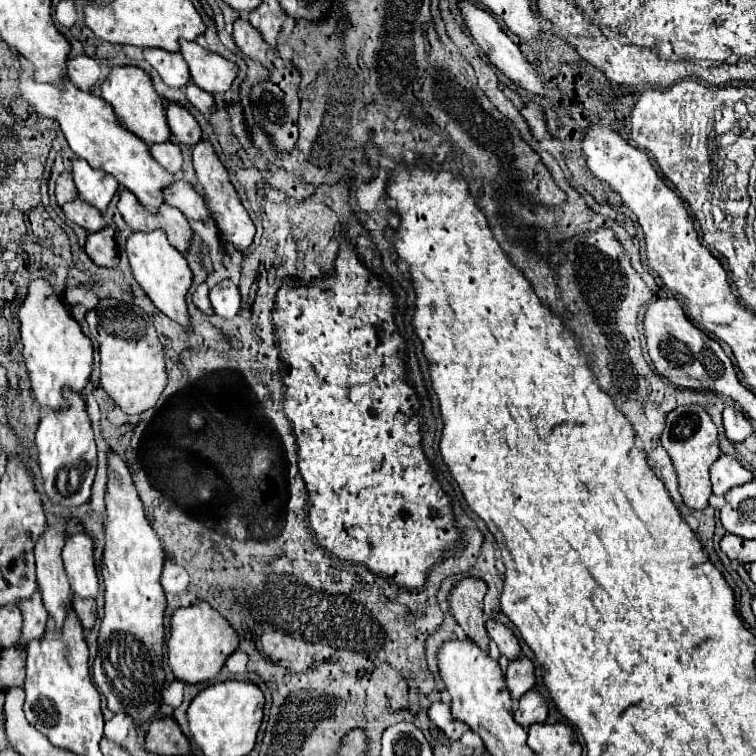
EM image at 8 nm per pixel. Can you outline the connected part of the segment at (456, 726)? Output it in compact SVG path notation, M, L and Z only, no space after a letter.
M433 703L429 707L429 719L453 741L461 739L461 735L469 729L465 723L459 723L453 715L451 715L451 707L447 703Z

